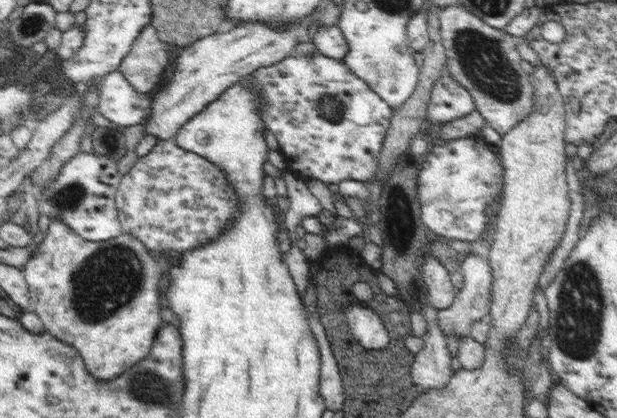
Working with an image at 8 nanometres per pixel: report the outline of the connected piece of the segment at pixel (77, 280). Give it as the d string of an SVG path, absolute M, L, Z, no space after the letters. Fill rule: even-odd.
M57 217L50 220L44 241L39 245L21 271L29 285L29 310L41 317L45 330L57 340L74 346L89 374L97 380L115 380L133 364L143 360L152 349L158 328L165 324L159 315L162 309L159 303L162 270L149 249L125 232L106 241L86 241Z

